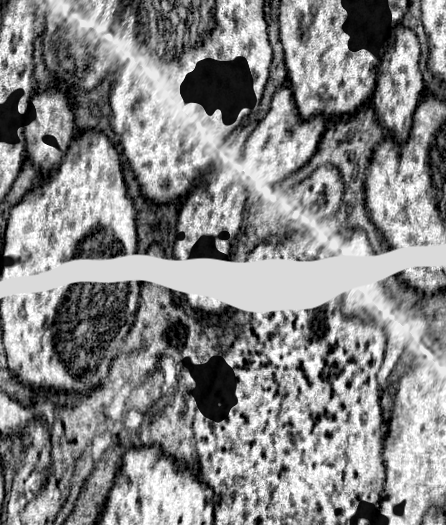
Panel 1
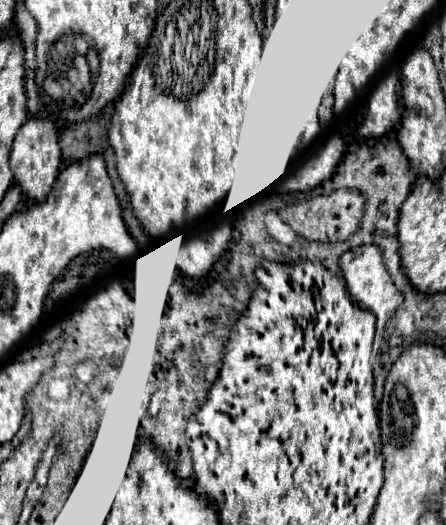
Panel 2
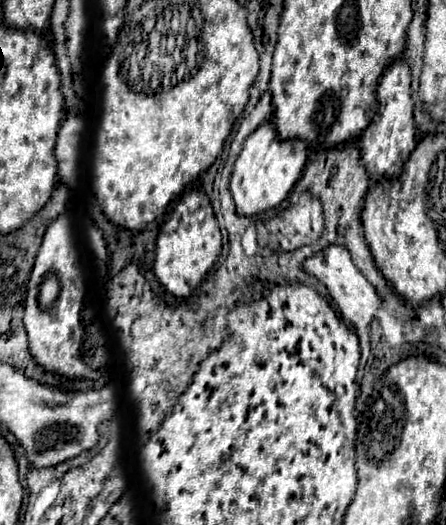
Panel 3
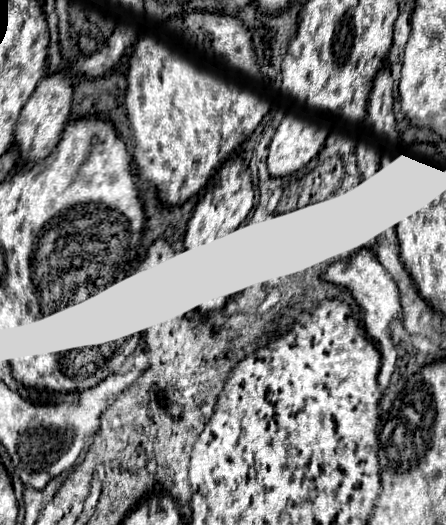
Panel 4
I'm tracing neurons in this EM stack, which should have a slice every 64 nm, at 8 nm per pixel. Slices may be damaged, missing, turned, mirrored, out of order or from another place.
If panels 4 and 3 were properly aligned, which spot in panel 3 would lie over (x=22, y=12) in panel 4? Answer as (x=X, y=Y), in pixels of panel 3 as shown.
(x=29, y=62)

